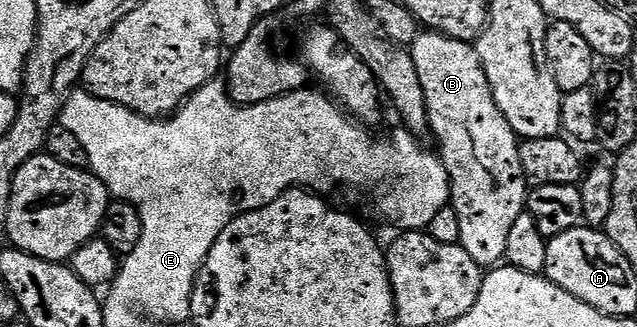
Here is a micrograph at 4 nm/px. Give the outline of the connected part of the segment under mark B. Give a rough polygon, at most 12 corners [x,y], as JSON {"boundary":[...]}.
{"boundary":[[470,43],[411,53],[459,245],[496,267],[527,210],[519,139]]}

